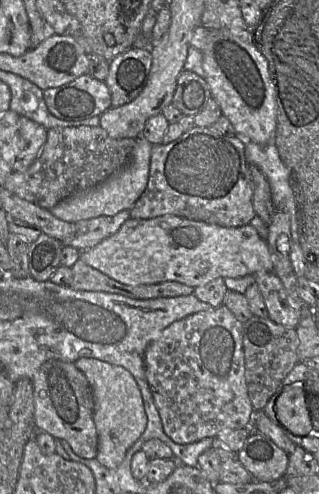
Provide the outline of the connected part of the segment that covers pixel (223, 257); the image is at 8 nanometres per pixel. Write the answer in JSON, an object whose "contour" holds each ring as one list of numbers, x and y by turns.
{"contour":[[175,215,151,219,129,218,115,234,82,251,80,259,125,285,177,281,195,288,217,278,273,272,268,243,251,224,223,227]]}

